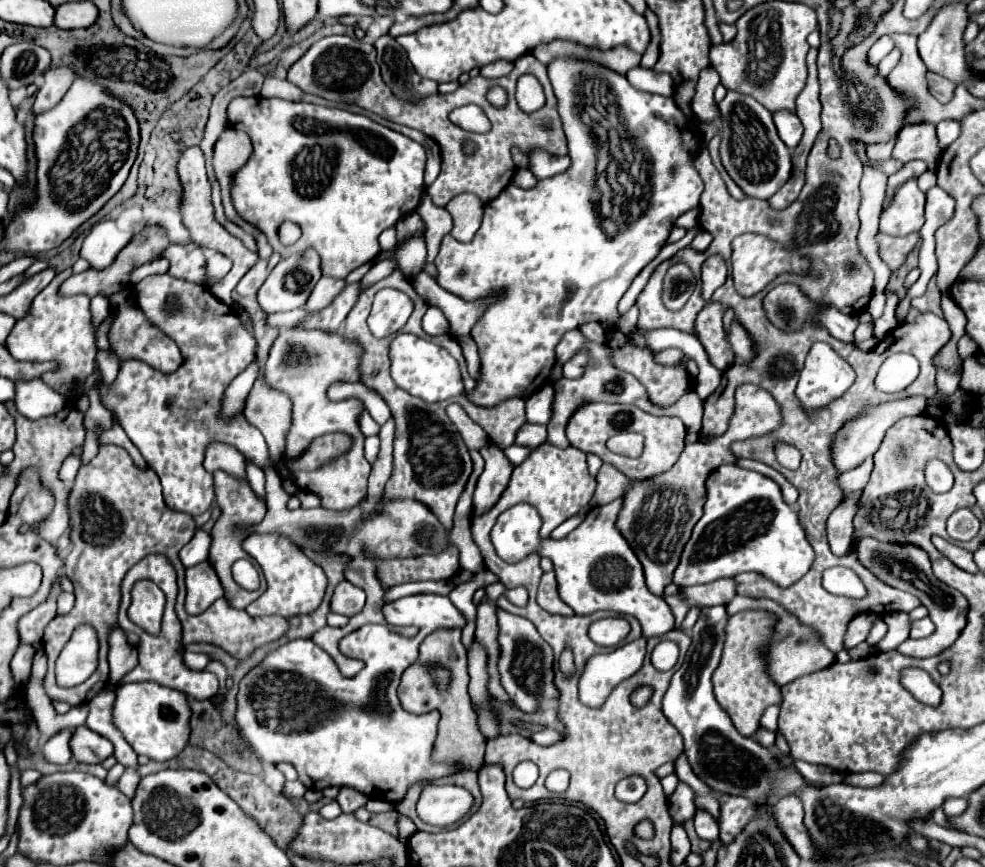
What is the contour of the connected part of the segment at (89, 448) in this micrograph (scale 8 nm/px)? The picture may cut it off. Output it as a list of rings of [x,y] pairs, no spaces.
[[[99,428],[87,430],[87,440],[85,440],[85,444],[83,444],[83,454],[81,454],[81,462],[83,462],[83,464],[87,464],[87,462],[91,460],[91,456],[97,454],[97,450],[99,450],[99,446],[97,446],[97,436],[99,436],[99,434],[101,434]]]

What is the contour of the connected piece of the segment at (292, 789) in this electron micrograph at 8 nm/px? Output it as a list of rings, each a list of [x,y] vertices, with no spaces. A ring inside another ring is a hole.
[[[298,780],[290,782],[286,781],[282,788],[282,794],[288,798],[301,798],[304,797],[307,788]]]

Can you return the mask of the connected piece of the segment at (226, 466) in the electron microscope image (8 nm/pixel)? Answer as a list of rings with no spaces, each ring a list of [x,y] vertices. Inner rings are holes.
[[[211,444],[205,452],[205,462],[203,464],[209,472],[223,470],[223,472],[231,474],[233,478],[239,478],[239,480],[247,478],[243,456],[239,456],[239,452],[235,452],[227,444]]]

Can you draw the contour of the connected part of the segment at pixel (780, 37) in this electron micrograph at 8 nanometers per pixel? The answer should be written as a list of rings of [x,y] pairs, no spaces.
[[[763,2],[747,10],[737,20],[737,36],[731,42],[711,48],[711,66],[719,72],[725,88],[735,88],[755,96],[767,110],[791,110],[807,80],[805,56],[807,36],[817,30],[815,10],[795,2]]]

